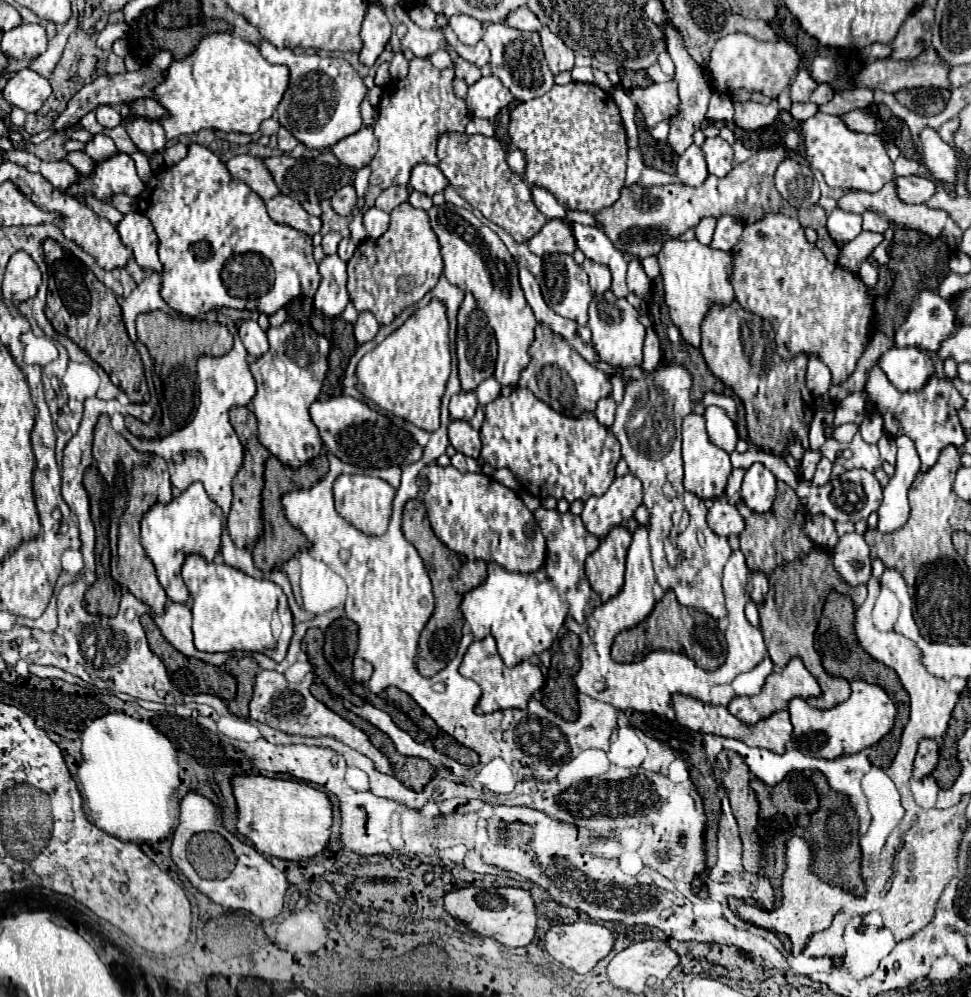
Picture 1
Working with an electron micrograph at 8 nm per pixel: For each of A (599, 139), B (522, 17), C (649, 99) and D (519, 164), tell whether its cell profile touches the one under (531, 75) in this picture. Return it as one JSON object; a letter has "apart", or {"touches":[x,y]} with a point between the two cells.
{"A":{"touches":[536,97]},"B":{"touches":[519,29]},"C":"apart","D":"apart"}

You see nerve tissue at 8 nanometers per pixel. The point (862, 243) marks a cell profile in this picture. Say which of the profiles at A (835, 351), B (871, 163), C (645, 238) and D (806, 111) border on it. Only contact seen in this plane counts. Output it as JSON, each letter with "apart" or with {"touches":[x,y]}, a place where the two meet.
{"A":{"touches":[845,268]},"B":"apart","C":{"touches":[838,253]},"D":"apart"}

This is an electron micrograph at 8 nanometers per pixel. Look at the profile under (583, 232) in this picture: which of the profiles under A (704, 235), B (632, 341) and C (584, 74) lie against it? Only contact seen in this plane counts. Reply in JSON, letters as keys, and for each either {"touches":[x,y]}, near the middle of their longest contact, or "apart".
{"A":"apart","B":{"touches":[615,294]},"C":"apart"}

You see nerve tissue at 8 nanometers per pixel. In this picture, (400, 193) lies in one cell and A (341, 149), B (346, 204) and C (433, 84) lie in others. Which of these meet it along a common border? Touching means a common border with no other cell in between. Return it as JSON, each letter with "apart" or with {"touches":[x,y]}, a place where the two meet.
{"A":"apart","B":"apart","C":{"touches":[394,185]}}

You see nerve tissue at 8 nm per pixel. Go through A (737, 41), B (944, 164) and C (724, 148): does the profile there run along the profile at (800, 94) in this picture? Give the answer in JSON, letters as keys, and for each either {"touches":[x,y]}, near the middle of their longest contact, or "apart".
{"A":{"touches":[794,75]},"B":"apart","C":"apart"}

